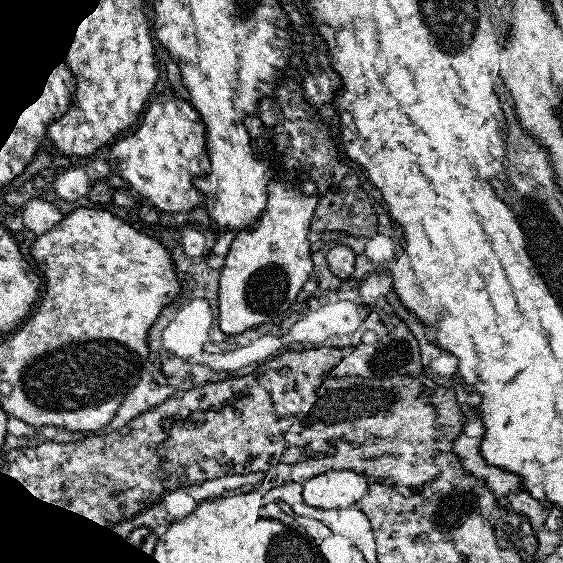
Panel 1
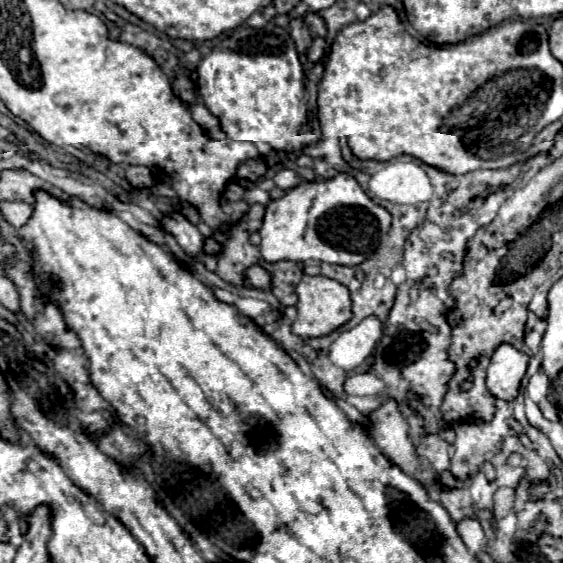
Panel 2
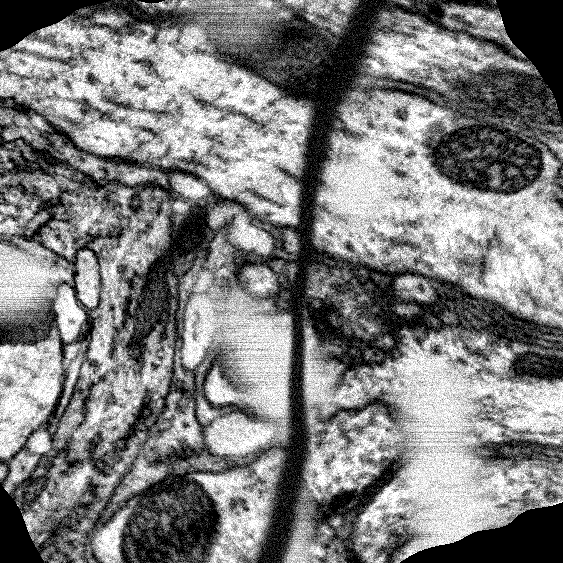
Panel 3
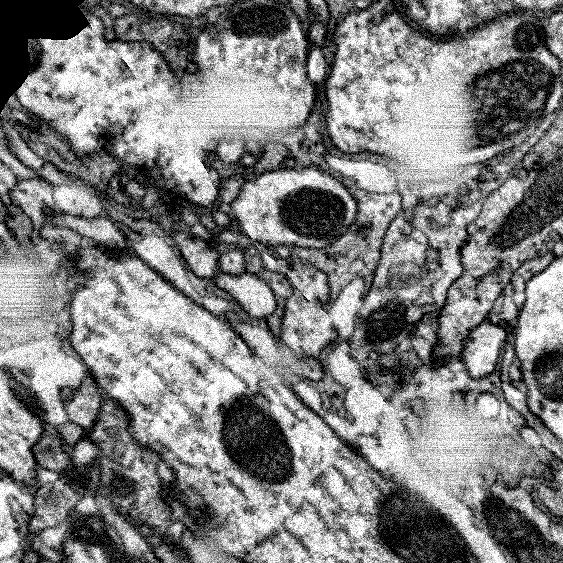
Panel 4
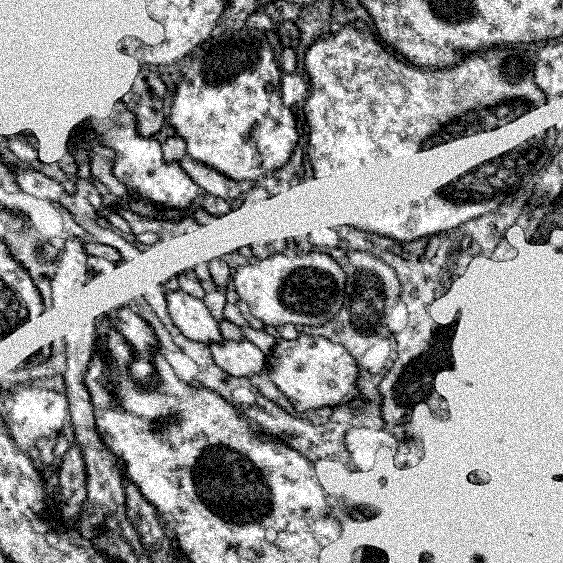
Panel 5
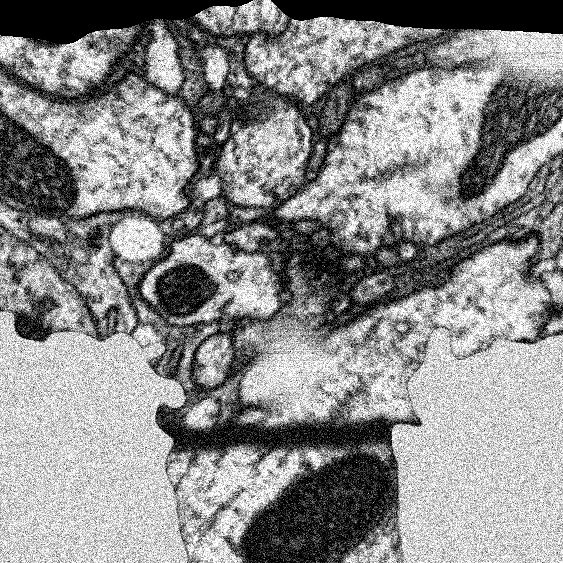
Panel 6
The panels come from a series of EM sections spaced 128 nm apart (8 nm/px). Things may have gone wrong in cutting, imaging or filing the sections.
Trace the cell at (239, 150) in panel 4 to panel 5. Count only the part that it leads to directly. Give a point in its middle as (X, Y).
(219, 207)

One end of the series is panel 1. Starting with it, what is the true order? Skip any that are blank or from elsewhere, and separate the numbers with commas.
1, 3, 6, 2, 4, 5

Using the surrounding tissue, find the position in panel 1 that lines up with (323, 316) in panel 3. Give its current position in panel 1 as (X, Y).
(298, 180)

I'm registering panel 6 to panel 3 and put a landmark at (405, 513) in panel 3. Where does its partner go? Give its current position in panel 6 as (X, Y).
(281, 63)

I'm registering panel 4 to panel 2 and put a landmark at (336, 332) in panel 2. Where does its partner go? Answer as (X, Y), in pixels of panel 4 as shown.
(321, 346)

